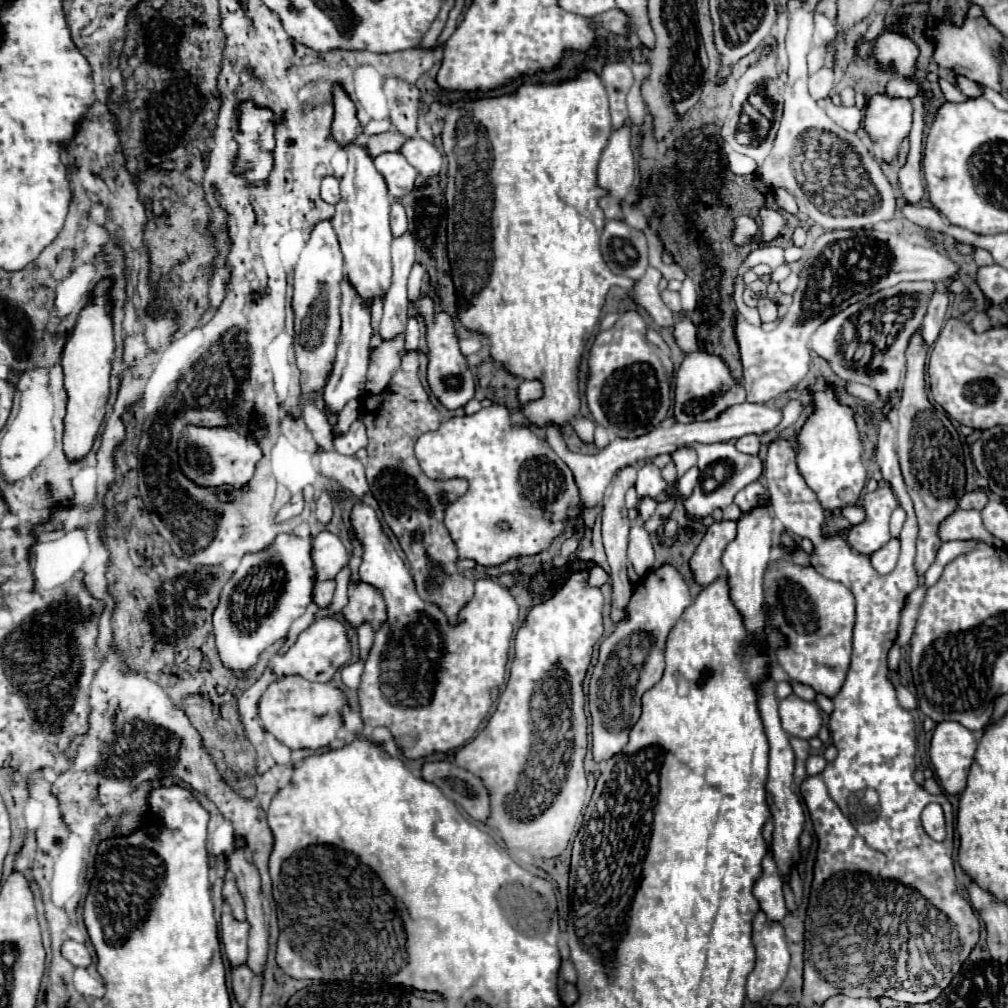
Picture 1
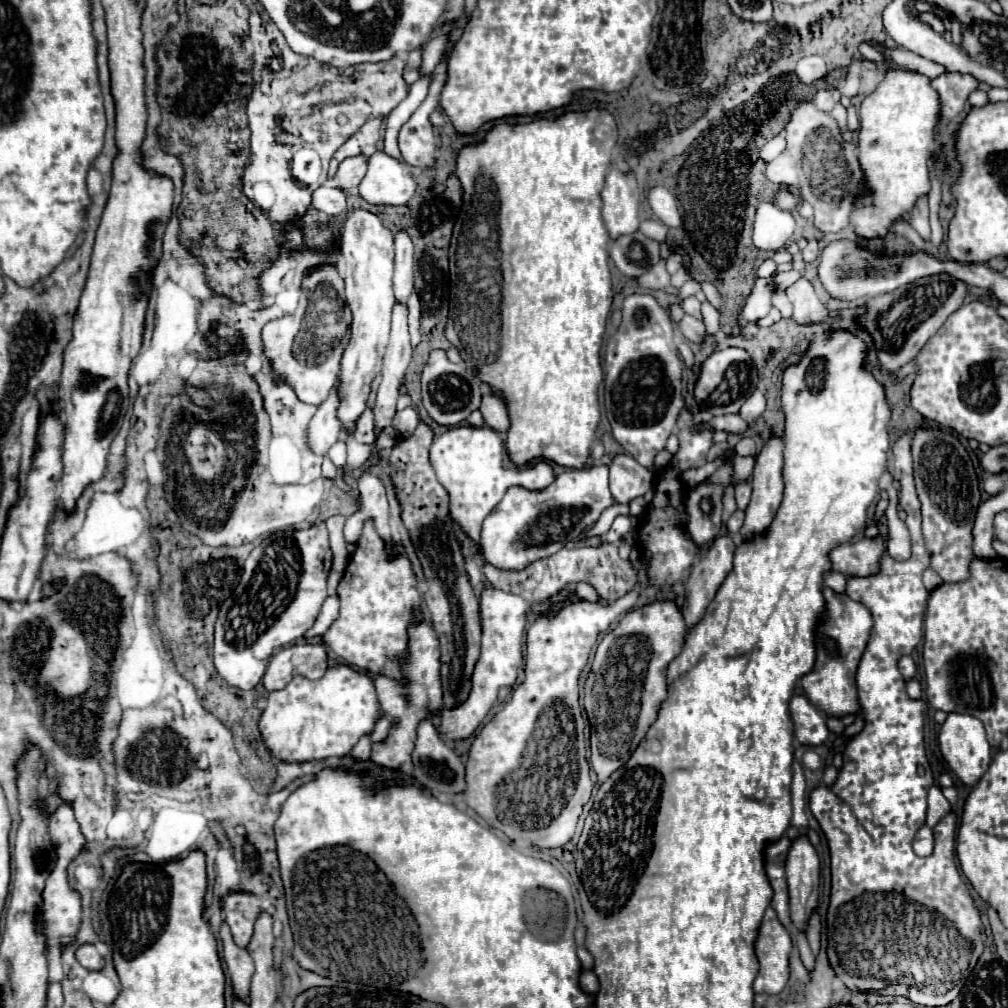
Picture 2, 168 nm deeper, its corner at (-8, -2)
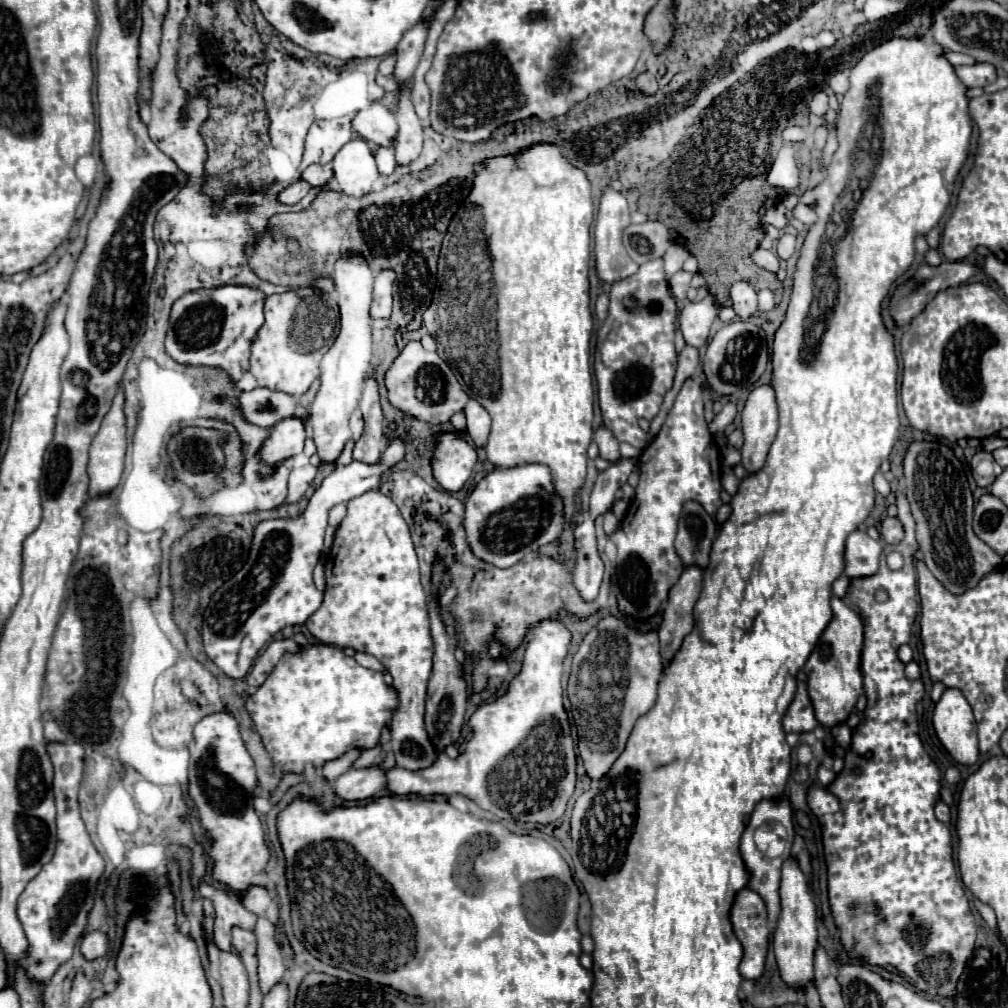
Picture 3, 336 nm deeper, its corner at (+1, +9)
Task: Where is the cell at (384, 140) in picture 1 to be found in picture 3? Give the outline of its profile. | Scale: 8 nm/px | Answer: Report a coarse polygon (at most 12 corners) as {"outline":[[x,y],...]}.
{"outline":[[310,165],[302,179],[314,187],[326,185],[332,177],[330,165]]}

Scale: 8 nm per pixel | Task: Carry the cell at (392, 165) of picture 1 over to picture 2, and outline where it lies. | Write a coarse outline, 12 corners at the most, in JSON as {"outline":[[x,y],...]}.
{"outline":[[373,152],[359,196],[369,204],[401,206],[415,178],[401,160]]}

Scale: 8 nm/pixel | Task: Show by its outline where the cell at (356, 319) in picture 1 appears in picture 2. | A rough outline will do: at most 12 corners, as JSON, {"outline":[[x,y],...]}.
{"outline":[[333,388],[307,428],[307,448],[319,456],[341,436]]}

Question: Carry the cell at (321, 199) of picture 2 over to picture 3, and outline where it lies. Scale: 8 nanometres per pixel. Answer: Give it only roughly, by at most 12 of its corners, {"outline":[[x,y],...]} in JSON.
{"outline":[[300,179],[280,193],[282,203],[298,203],[310,189]]}

